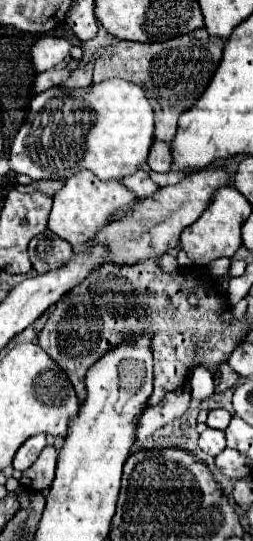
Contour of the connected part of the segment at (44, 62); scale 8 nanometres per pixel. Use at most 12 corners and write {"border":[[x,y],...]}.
{"border":[[40,37],[30,51],[34,71],[66,59],[70,41]]}

